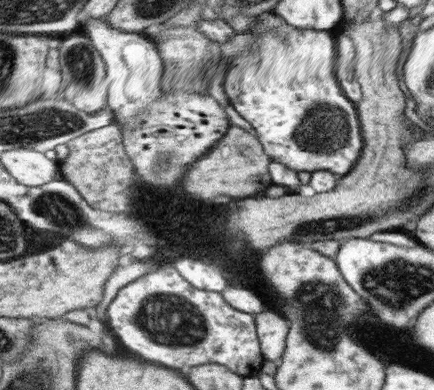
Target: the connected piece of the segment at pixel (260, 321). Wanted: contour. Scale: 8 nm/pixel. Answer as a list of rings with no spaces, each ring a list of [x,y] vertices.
[[[267,308],[253,314],[253,322],[261,356],[277,363],[285,348],[288,322],[279,312]]]

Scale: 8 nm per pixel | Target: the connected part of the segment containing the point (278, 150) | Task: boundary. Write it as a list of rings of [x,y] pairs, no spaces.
[[[273,12],[262,14],[248,30],[257,34],[253,41],[254,50],[244,50],[241,54],[230,57],[223,80],[223,90],[230,106],[249,122],[263,152],[273,162],[285,164],[293,172],[327,170],[342,177],[352,170],[356,159],[361,158],[364,138],[359,138],[359,124],[353,104],[341,94],[341,88],[337,86],[333,76],[333,62],[336,59],[333,38],[327,32],[288,25]]]

